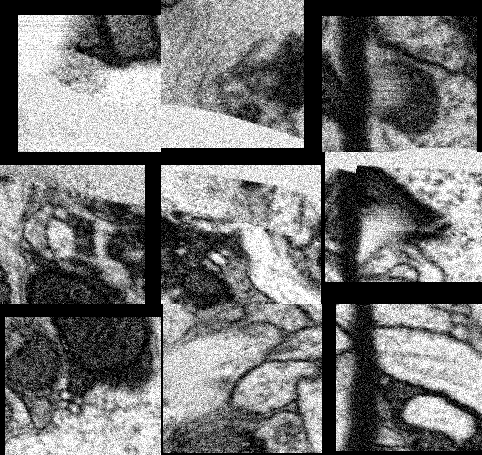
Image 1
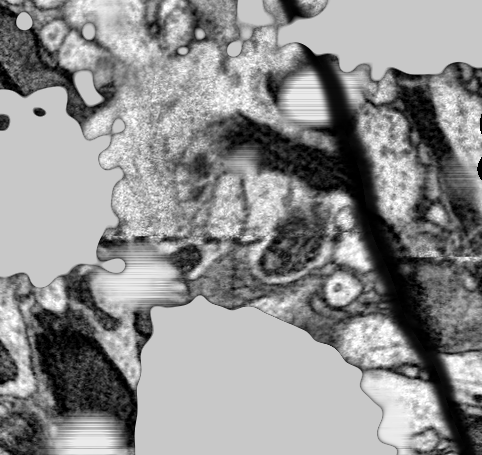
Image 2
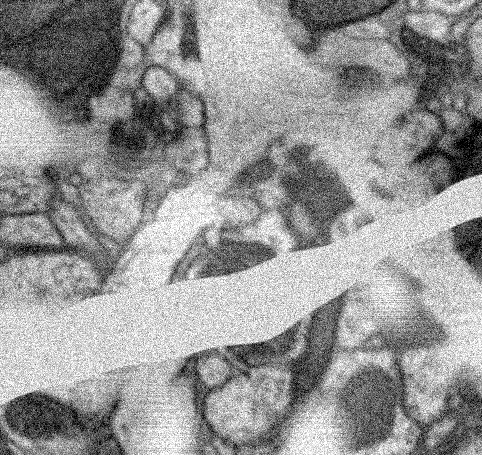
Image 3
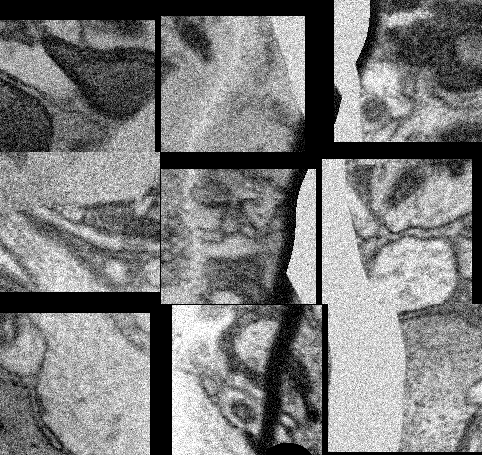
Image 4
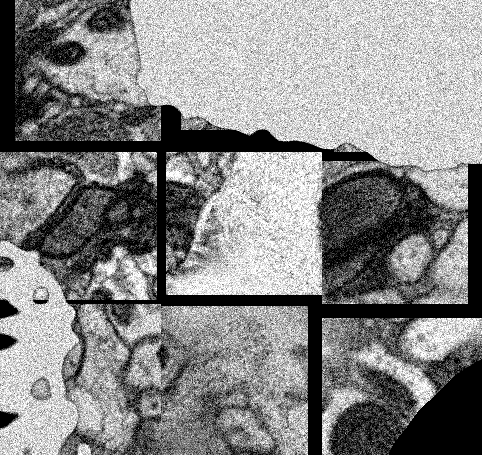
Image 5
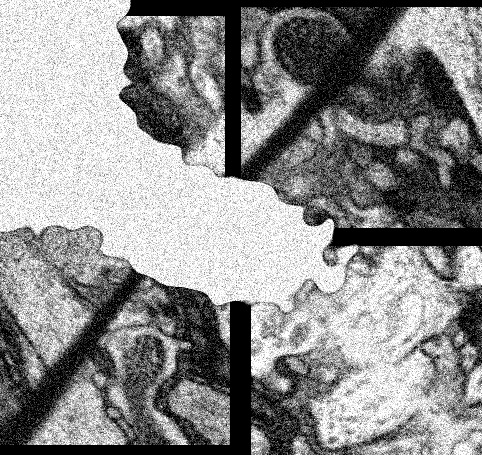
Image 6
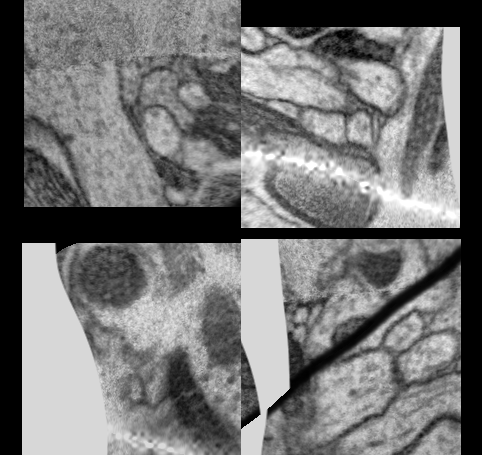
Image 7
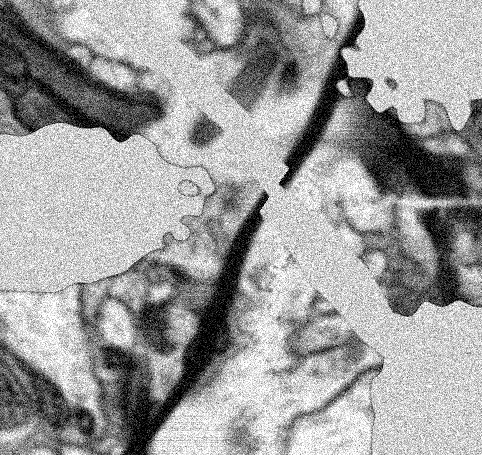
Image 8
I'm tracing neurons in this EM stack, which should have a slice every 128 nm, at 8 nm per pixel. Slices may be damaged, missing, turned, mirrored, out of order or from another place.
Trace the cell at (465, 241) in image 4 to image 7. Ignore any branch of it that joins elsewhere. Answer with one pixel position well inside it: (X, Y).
(437, 352)

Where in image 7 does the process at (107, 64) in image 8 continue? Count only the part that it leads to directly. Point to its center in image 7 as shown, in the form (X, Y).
(330, 127)

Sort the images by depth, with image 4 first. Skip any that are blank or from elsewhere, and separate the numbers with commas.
4, 6, 5, 7, 8, 2, 1, 3

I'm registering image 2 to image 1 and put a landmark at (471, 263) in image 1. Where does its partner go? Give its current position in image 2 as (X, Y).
(424, 286)

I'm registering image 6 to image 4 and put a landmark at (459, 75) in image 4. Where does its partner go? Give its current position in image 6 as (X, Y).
(403, 196)

